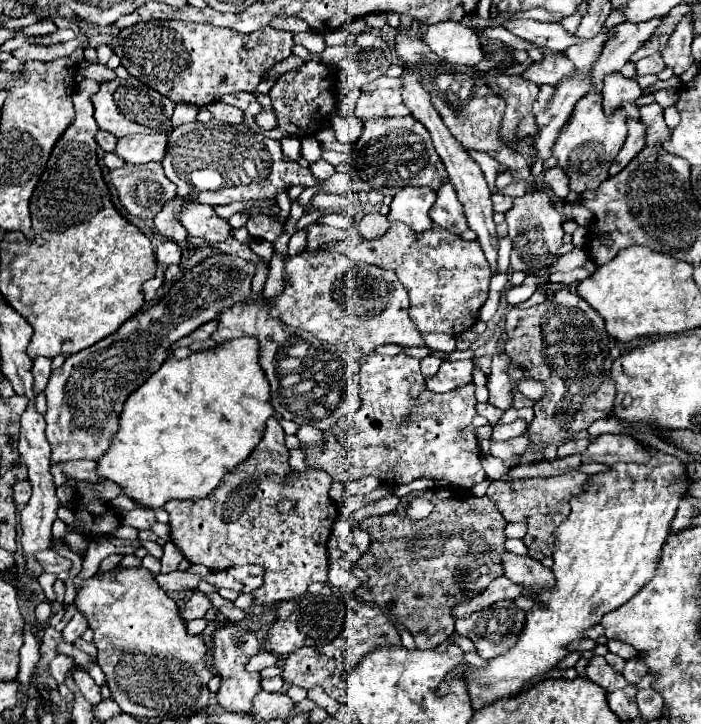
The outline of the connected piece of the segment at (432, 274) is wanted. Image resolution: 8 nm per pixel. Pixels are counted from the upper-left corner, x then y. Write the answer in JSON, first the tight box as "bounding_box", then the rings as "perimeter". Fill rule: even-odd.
{"bounding_box":[324,223,492,335],"perimeter":[[[390,223],[390,229],[382,239],[362,241],[358,247],[330,243],[324,245],[324,249],[338,249],[348,253],[354,261],[394,271],[410,295],[410,319],[422,333],[460,335],[476,323],[478,311],[488,299],[492,273],[482,247],[478,241],[464,241],[460,235],[442,227],[414,233],[402,223]]]}

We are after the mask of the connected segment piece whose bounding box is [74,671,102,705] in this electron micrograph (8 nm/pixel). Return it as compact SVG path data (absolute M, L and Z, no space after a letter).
M76 671L74 673L74 681L80 689L80 693L86 697L88 703L92 705L98 705L102 701L102 695L100 695L100 687L94 683L94 679L86 673L86 671Z

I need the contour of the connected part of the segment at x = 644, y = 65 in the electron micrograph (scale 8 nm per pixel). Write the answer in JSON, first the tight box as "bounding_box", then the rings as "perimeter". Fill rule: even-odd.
{"bounding_box":[636,53,664,73],"perimeter":[[[654,53],[650,57],[644,57],[636,63],[636,69],[638,73],[660,73],[664,69],[664,61],[662,61],[662,55],[660,53]]]}

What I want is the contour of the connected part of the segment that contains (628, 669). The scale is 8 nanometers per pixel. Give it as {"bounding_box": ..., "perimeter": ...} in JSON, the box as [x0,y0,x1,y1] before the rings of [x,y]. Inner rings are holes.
{"bounding_box":[622,659,648,685],"perimeter":[[[628,659],[626,665],[624,665],[624,669],[622,669],[622,675],[624,675],[630,683],[636,685],[638,679],[642,679],[642,677],[646,675],[646,671],[648,671],[648,667],[644,665],[642,659]]]}

